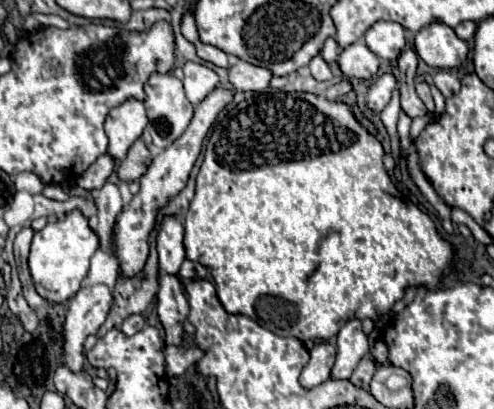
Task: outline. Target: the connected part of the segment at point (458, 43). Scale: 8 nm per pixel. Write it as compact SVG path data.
M430 23L416 35L416 53L430 67L452 69L466 59L468 45L448 25Z

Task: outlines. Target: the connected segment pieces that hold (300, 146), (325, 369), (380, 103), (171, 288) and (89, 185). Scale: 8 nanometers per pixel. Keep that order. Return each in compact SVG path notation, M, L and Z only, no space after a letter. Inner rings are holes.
M266 89L252 95L250 99L240 101L232 111L226 111L214 123L204 153L204 163L196 177L196 195L184 215L186 255L190 261L198 261L210 269L218 289L218 299L222 301L224 309L228 313L248 315L250 319L256 319L256 323L264 329L282 337L296 337L300 341L330 339L354 315L360 320L379 320L392 309L398 299L404 297L404 291L408 287L426 285L426 289L434 289L434 285L438 285L444 275L452 273L456 259L454 245L440 237L434 221L424 211L420 211L412 201L406 201L402 197L402 193L392 183L388 171L384 169L382 157L382 143L356 121L352 109L342 101L328 101L322 95Z
M316 343L310 349L310 361L300 373L300 385L304 389L312 389L330 379L330 371L334 365L336 349L330 343Z
M392 73L380 75L370 85L370 91L368 91L368 107L374 109L374 111L382 111L390 103L390 97L392 97L394 87L396 87L396 79L394 79Z
M174 275L160 277L158 291L158 317L166 331L166 345L182 345L184 341L184 321L188 317L188 299L184 289Z
M102 155L96 163L92 163L80 177L78 177L78 185L86 191L92 191L92 189L98 189L102 187L108 177L112 175L114 171L114 159L110 155Z

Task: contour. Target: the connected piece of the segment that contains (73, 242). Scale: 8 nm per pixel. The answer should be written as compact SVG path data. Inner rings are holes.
M72 211L64 219L48 223L42 231L36 231L32 239L28 267L38 295L50 303L64 303L72 295L76 295L82 279L88 273L90 259L96 249L98 235L90 229L88 219L80 211Z

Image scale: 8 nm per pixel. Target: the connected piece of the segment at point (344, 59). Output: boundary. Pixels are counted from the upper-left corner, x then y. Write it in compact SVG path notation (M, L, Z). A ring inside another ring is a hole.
M358 39L340 51L338 65L348 79L372 79L378 71L378 57L366 47L364 39Z

